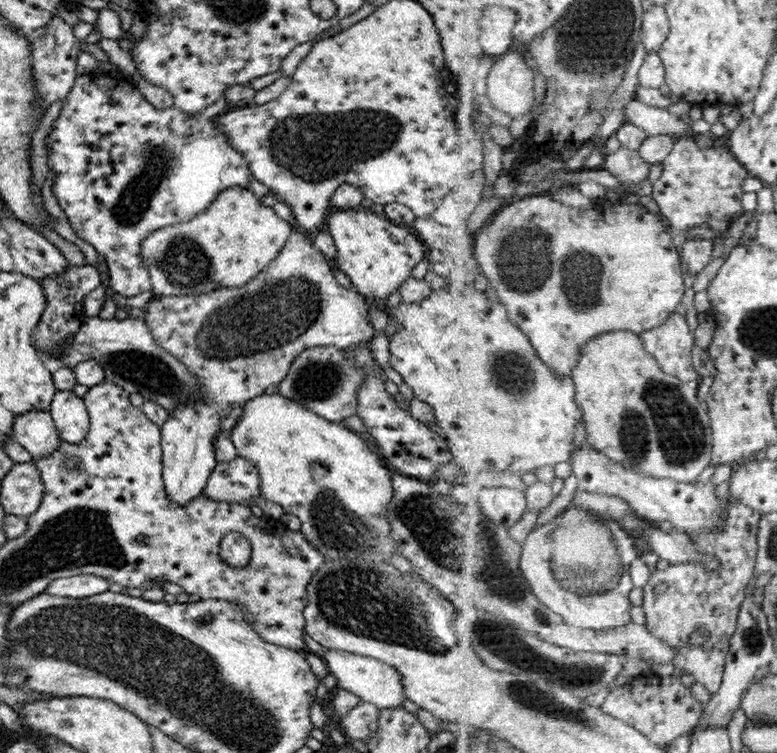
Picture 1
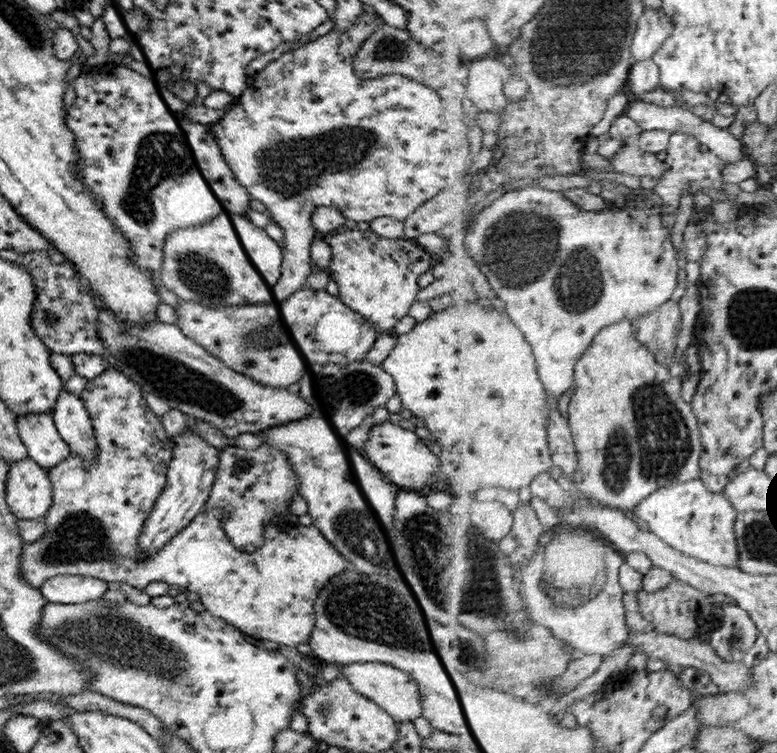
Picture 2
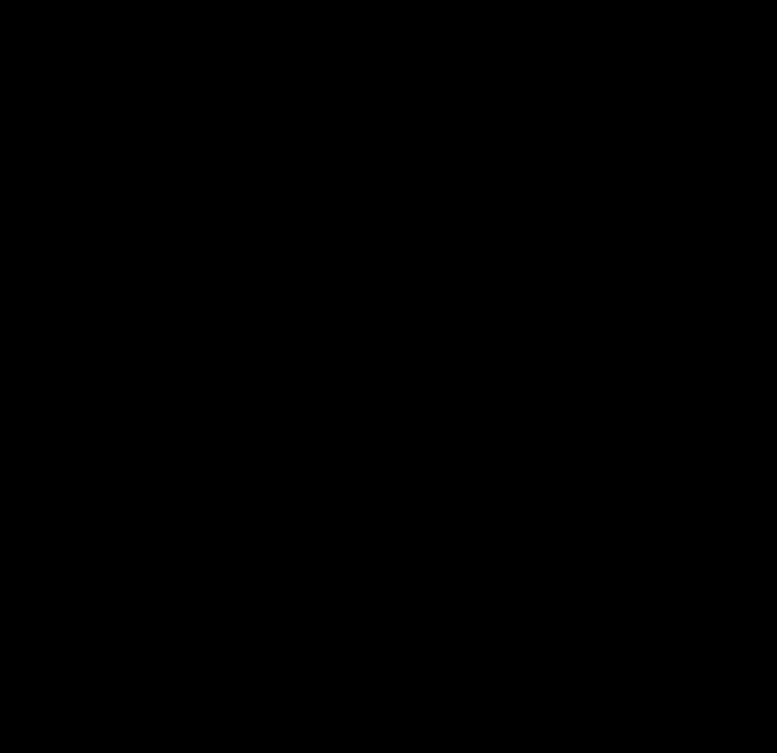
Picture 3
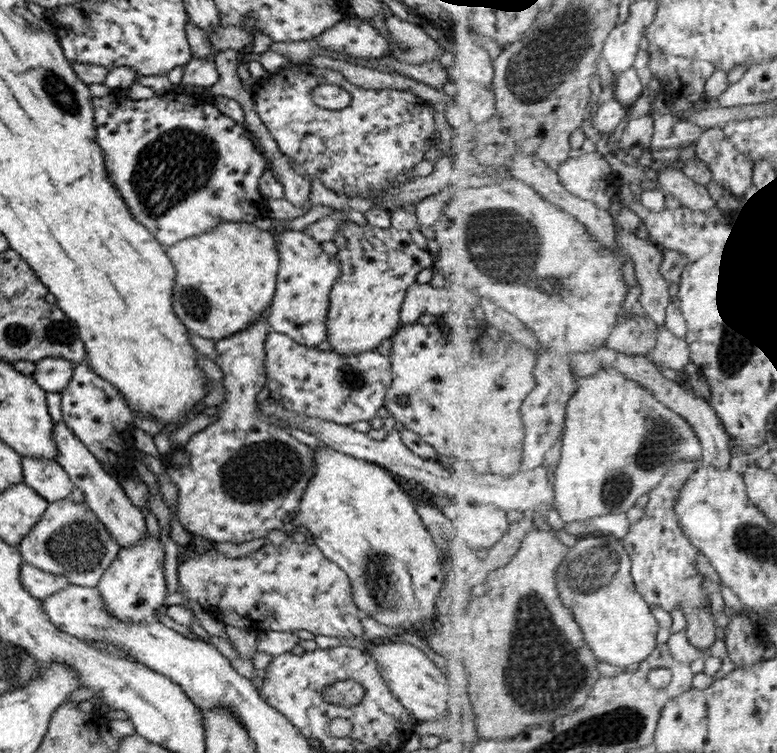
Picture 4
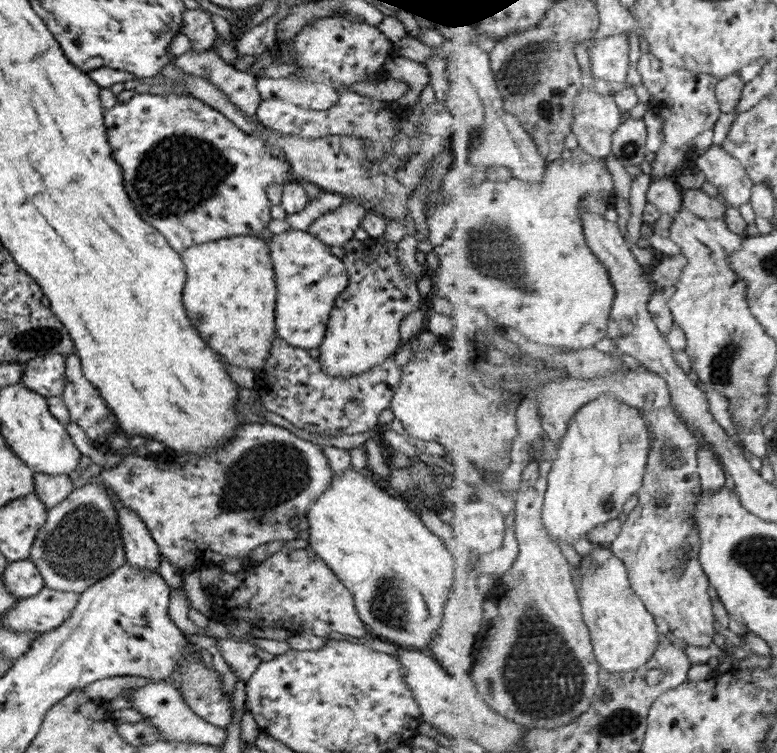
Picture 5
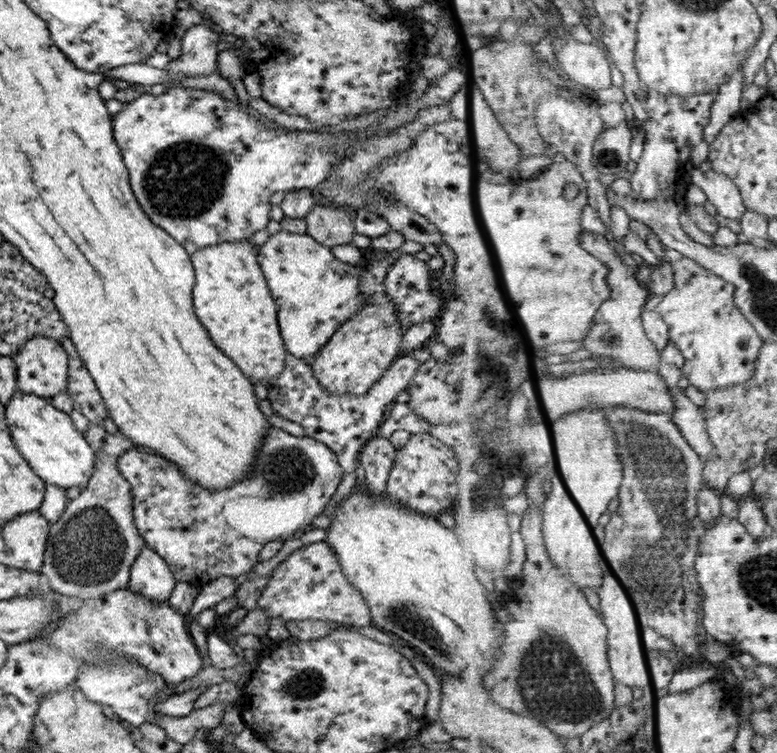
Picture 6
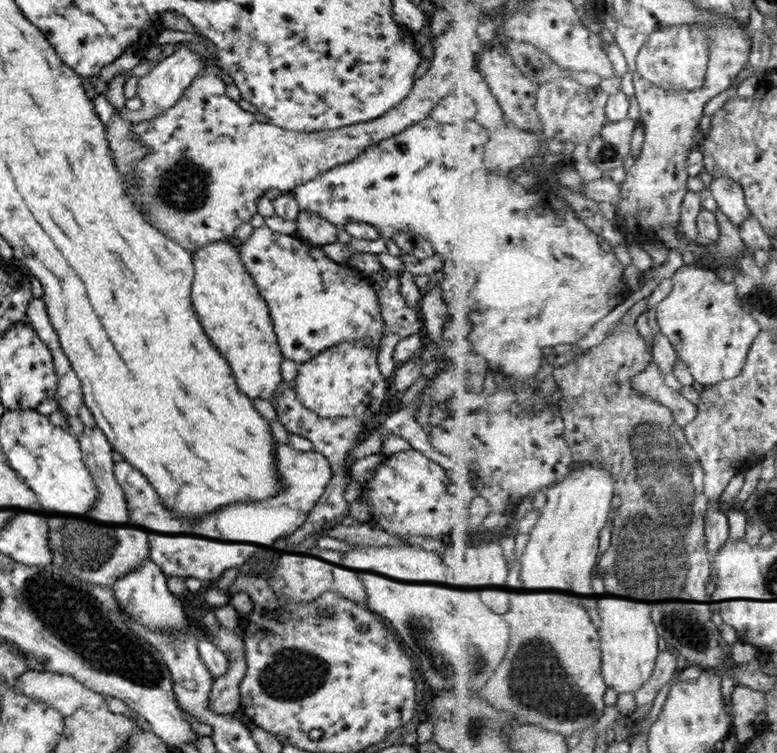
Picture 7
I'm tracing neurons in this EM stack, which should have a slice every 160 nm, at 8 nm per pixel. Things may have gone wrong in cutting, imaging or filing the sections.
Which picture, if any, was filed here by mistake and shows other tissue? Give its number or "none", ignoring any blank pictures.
none

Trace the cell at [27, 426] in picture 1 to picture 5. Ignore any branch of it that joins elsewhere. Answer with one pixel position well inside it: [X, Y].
[52, 489]

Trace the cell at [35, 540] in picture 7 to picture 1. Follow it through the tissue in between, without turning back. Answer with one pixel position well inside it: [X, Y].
[21, 492]

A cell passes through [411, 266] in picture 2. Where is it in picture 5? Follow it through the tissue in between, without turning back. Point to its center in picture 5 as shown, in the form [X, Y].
[363, 329]

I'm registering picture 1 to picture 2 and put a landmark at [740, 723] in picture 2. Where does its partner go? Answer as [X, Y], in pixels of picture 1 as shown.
[753, 730]

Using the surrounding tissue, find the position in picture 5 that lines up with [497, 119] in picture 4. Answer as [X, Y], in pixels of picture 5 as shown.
[496, 115]

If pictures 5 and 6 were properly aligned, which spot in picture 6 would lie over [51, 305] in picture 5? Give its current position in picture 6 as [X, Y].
[60, 304]

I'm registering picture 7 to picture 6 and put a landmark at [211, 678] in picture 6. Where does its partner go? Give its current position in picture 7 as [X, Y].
[211, 671]

